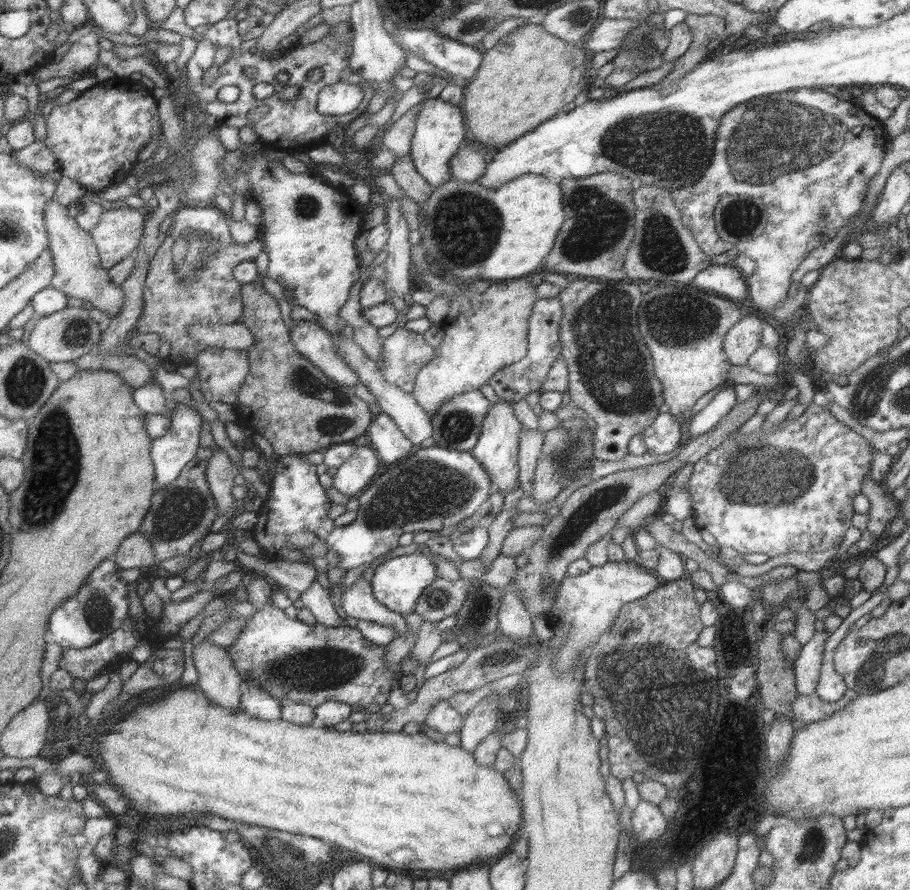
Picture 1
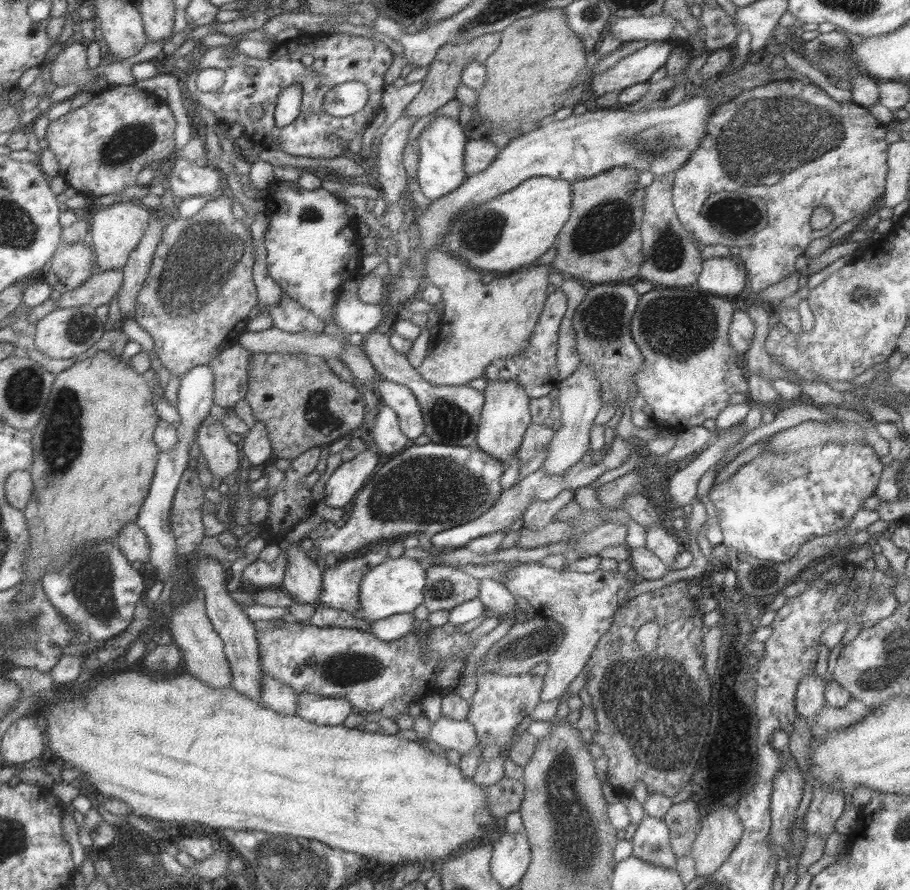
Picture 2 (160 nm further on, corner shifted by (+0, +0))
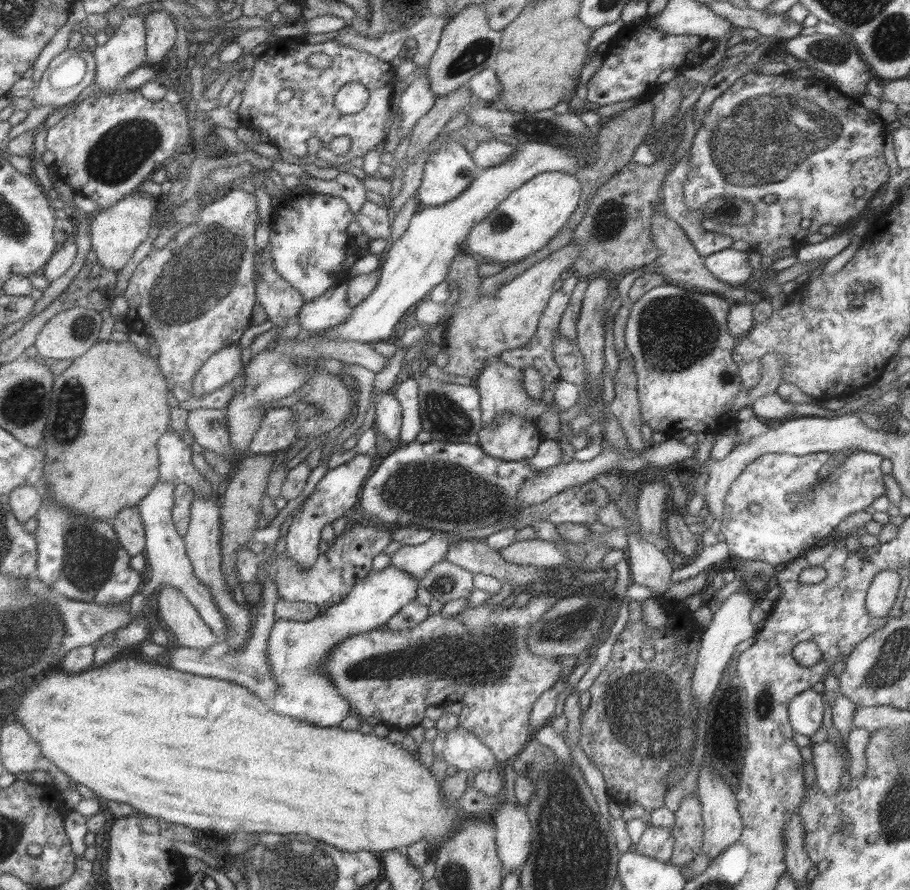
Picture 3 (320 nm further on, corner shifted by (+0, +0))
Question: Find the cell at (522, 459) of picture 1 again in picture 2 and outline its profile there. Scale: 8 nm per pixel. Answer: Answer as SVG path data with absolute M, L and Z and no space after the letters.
M565 489L551 500L537 500L532 498L530 505L522 514L522 528L529 530L541 530L548 522L552 521L557 510L567 504L573 498L574 490Z

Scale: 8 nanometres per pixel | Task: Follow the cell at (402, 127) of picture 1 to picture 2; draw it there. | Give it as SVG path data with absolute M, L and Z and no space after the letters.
M490 34L489 36L473 37L470 39L459 39L456 43L443 43L435 53L433 61L428 65L427 75L420 81L420 91L409 102L405 111L410 117L416 120L421 116L435 112L441 108L448 100L455 98L457 87L461 84L461 71L469 63L479 63L483 65L490 54L495 52L500 43L499 34Z

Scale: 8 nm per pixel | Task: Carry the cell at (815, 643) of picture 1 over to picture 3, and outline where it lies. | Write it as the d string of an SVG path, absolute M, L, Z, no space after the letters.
M808 689L789 701L788 719L794 732L810 737L822 725L822 698L822 694L816 694Z

